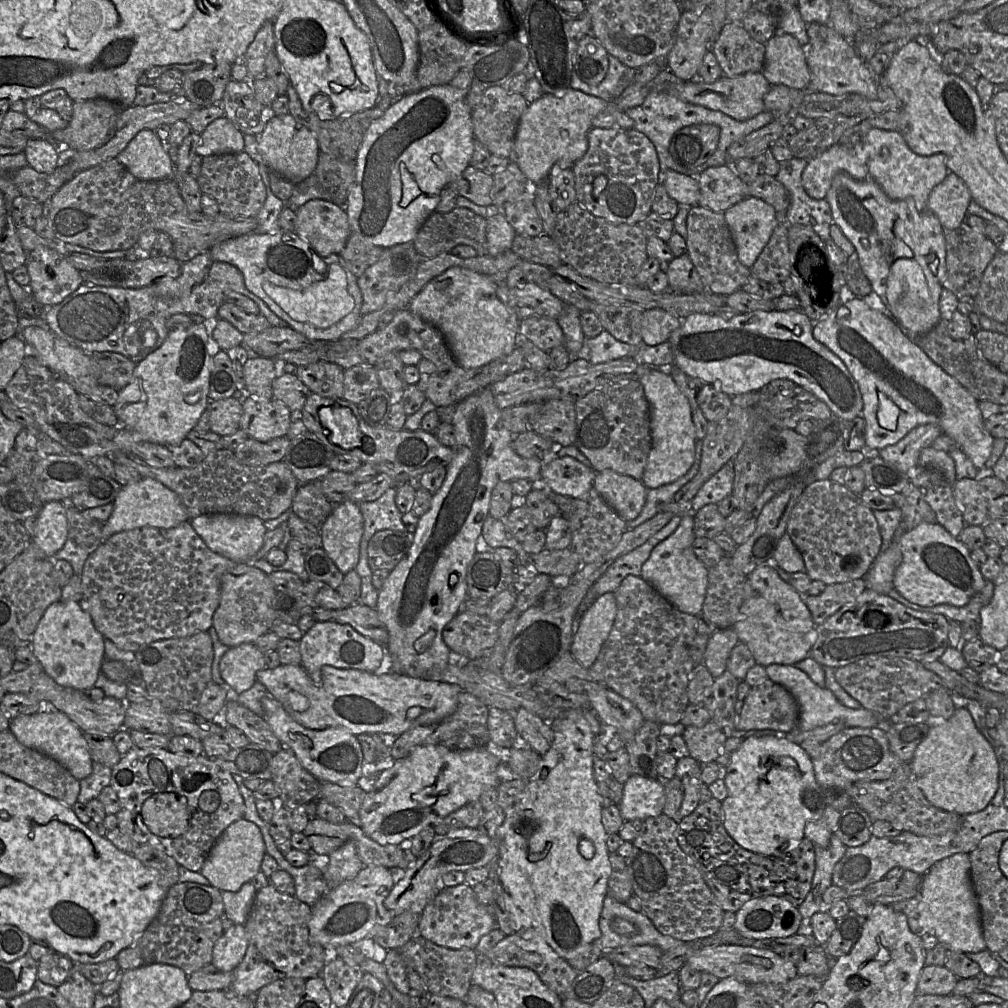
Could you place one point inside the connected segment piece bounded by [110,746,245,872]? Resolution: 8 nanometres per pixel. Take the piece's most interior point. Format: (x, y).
(213, 797)

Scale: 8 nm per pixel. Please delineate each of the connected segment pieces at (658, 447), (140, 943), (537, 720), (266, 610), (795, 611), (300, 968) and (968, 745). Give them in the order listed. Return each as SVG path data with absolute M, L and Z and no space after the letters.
M650 368L638 378L651 411L652 446L641 482L647 489L670 484L691 468L695 456L695 428L687 397L666 369Z
M177 882L164 896L160 909L143 933L116 956L119 968L127 971L152 963L177 966L187 976L212 962L212 950L224 933L221 891L211 885Z
M524 708L513 712L519 743L526 744L540 756L548 752L553 741L550 723Z
M237 563L221 578L220 601L213 614L212 627L222 644L229 648L242 643L255 643L277 622L277 591L267 575L252 563Z
M768 564L760 565L747 577L747 597L733 625L740 643L746 644L756 663L764 667L771 664L794 665L807 658L817 639L817 626L804 602L804 597L789 583L783 581L774 568Z
M271 883L258 890L245 923L248 947L241 963L233 971L233 981L228 991L239 997L252 997L263 986L283 978L309 979L319 976L322 968L330 958L324 947L315 943L309 935L308 922L312 907L290 896L279 892Z
M956 709L948 720L933 720L925 739L917 746L910 767L918 787L935 807L959 815L973 814L985 809L998 789L999 763L992 745L975 725L971 713Z

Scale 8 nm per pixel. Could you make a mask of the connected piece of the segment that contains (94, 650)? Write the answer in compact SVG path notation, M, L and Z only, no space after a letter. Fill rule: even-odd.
M74 601L52 603L44 612L35 632L30 639L34 655L45 672L59 685L67 688L85 691L94 687L101 672L101 665L105 658L104 636L95 628L89 613Z

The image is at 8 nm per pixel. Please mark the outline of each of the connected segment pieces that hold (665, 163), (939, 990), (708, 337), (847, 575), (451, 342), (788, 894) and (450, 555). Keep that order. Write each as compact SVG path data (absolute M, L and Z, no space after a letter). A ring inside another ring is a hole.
M661 69L656 78L648 85L649 93L643 104L629 108L625 111L626 115L634 121L634 129L647 136L655 146L660 164L660 183L662 183L663 173L668 170L674 170L682 174L698 177L700 173L709 167L728 164L727 149L729 146L746 135L766 126L772 122L775 117L773 113L764 110L748 120L735 120L721 111L691 104L679 99L673 94L670 94L666 91L666 87L674 81L680 80L678 80L669 69ZM697 124L714 124L718 126L720 128L719 141L715 152L704 164L693 170L686 170L671 156L669 152L669 144L677 131L684 127Z
M925 965L919 975L917 994L950 995L958 979L959 978L945 966Z
M801 310L739 313L730 319L696 313L682 321L669 342L674 365L729 396L759 391L776 379L790 379L824 401L833 416L852 421L862 415L859 385L844 362L812 334L814 323Z
M830 479L816 480L802 492L794 506L787 524L786 533L802 554L806 573L812 581L818 580L826 585L844 583L865 578L867 572L880 554L882 538L873 511L845 485Z
M453 267L429 281L412 298L408 309L442 333L457 365L478 368L511 354L518 346L520 319L499 299L497 288L498 284L482 274Z
M712 797L700 803L688 816L677 823L676 839L679 847L688 856L711 890L716 902L724 911L737 912L746 902L764 896L778 896L790 902L796 908L805 900L815 872L815 846L806 837L785 850L771 855L761 855L746 850L736 843L723 824L722 802Z
M489 387L469 395L456 405L452 425L456 436L456 454L447 467L446 478L441 488L433 494L430 509L419 518L412 535L412 543L406 556L390 572L378 591L376 611L388 631L385 654L391 657L392 672L415 678L427 679L441 673L449 660L457 660L443 641L444 627L459 612L467 599L466 574L468 566L477 553L475 546L482 526L489 516L490 499L497 483L527 479L534 484L542 482L542 461L538 457L523 458L512 448L514 434L501 421L501 409L496 405Z

